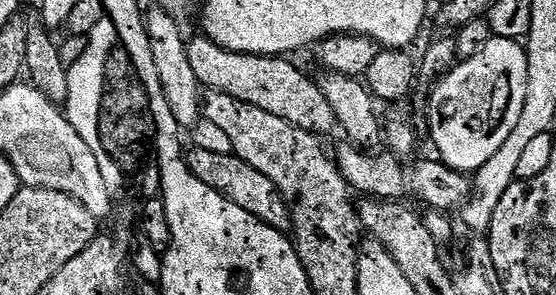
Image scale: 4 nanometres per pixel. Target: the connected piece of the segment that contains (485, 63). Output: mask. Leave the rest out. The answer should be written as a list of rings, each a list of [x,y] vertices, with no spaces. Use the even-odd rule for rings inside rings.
[[[490,37],[489,43],[480,52],[475,56],[458,61],[457,65],[427,95],[427,101],[429,101],[429,134],[433,137],[434,148],[441,153],[438,154],[440,161],[444,162],[446,166],[450,166],[452,170],[462,172],[476,172],[479,168],[483,168],[483,164],[487,164],[487,160],[491,160],[491,156],[495,156],[495,152],[499,152],[499,148],[503,148],[507,136],[511,136],[511,132],[515,129],[515,124],[523,112],[523,100],[527,100],[527,56],[524,45],[517,38]]]

